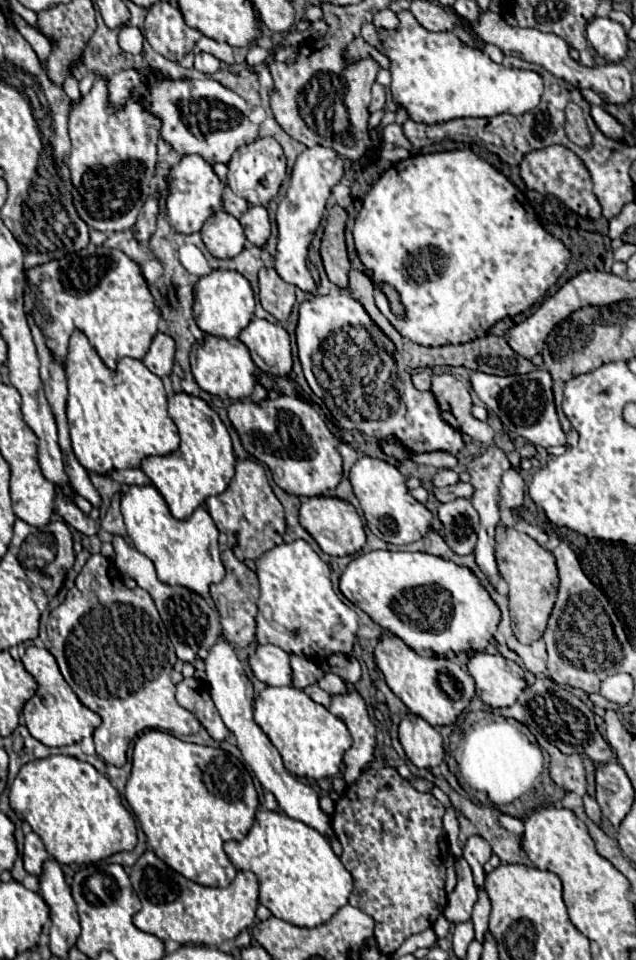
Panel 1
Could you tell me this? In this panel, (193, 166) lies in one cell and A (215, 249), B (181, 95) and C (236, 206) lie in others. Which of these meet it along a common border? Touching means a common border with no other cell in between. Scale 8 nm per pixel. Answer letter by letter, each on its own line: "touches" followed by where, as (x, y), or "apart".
A: touches (208, 218)
B: touches (200, 156)
C: touches (222, 198)

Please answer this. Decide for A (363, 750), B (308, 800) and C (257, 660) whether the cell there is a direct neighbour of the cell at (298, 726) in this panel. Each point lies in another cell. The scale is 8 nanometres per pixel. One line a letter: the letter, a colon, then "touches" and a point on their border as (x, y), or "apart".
A: touches (346, 728)
B: touches (270, 740)
C: touches (279, 685)

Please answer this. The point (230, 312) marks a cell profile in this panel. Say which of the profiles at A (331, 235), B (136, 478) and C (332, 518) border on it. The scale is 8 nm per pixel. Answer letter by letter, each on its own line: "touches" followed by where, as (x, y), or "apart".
A: apart
B: apart
C: apart

